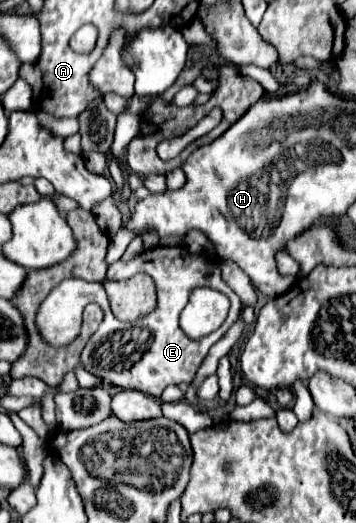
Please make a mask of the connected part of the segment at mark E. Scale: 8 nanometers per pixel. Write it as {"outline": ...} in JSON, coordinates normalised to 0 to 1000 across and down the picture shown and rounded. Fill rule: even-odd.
{"outline":[[[447,468],[447,472],[413,476],[368,503],[334,497],[303,511],[298,532],[334,537],[334,533],[357,533],[390,518],[430,530],[430,537],[441,545],[441,587],[424,598],[413,598],[413,606],[396,606],[379,618],[346,618],[346,614],[323,610],[289,541],[183,537],[183,545],[216,545],[216,549],[188,549],[183,564],[188,564],[188,572],[239,572],[250,579],[270,579],[289,591],[289,602],[295,602],[278,629],[261,637],[261,644],[244,652],[239,667],[228,671],[228,698],[267,721],[284,721],[289,728],[306,728],[346,744],[385,744],[396,751],[419,751],[419,759],[447,763],[469,736],[537,732],[559,698],[581,683],[587,667],[671,610],[677,572],[626,537],[615,503],[604,495],[581,495],[559,484],[537,484],[514,468],[497,468],[497,472],[452,472]],[[548,549],[593,549],[593,553],[632,560],[649,572],[649,591],[643,591],[643,606],[632,610],[632,618],[610,633],[598,633],[593,641],[581,641],[570,648],[531,648],[514,637],[514,629],[503,625],[503,598],[514,595],[514,587],[531,572],[531,556]]]}

